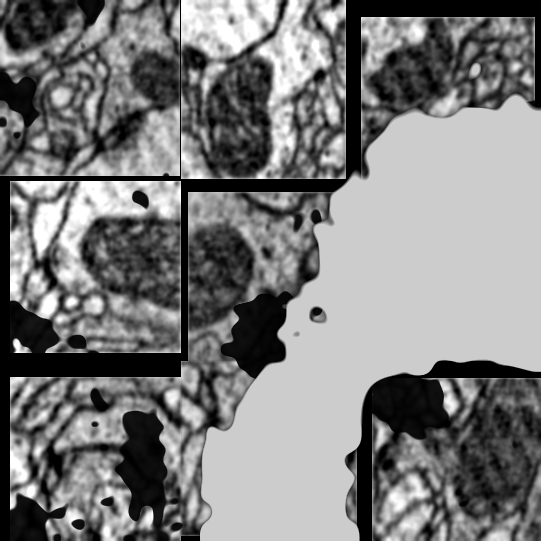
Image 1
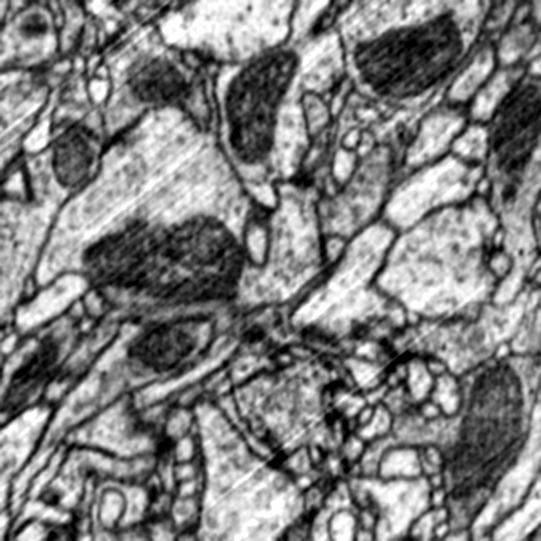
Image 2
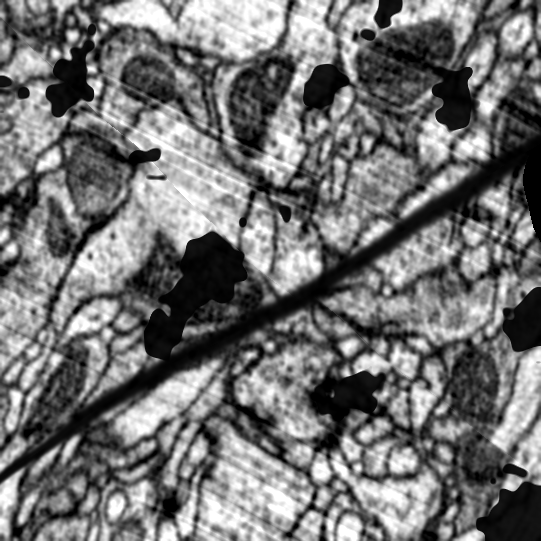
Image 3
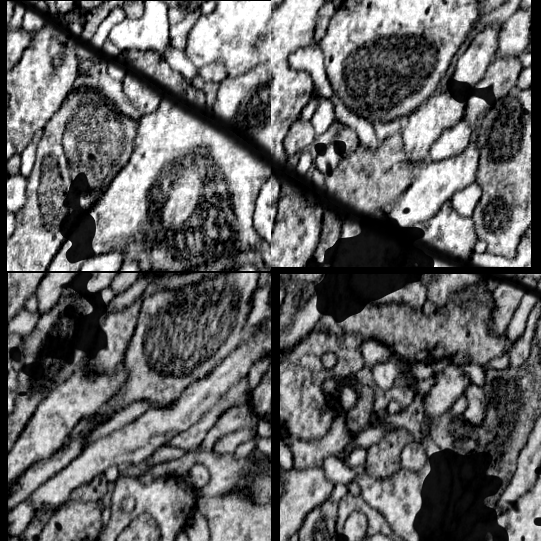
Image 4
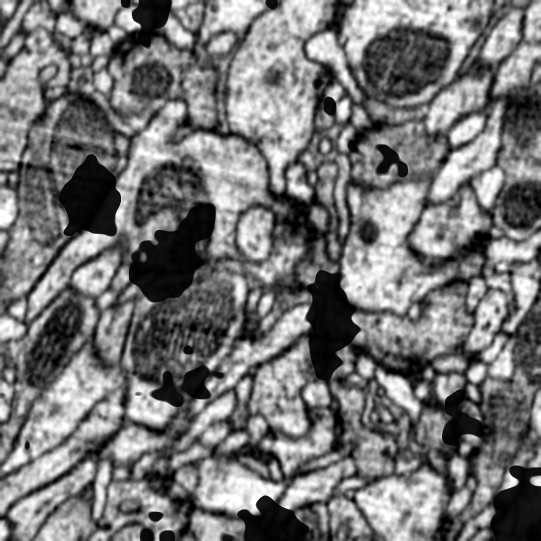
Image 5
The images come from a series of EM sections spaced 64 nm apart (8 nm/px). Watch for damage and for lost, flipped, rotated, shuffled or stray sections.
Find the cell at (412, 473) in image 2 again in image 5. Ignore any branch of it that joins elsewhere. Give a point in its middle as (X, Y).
(406, 462)

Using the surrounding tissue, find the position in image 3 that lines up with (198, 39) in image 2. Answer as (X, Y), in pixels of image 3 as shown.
(192, 39)

